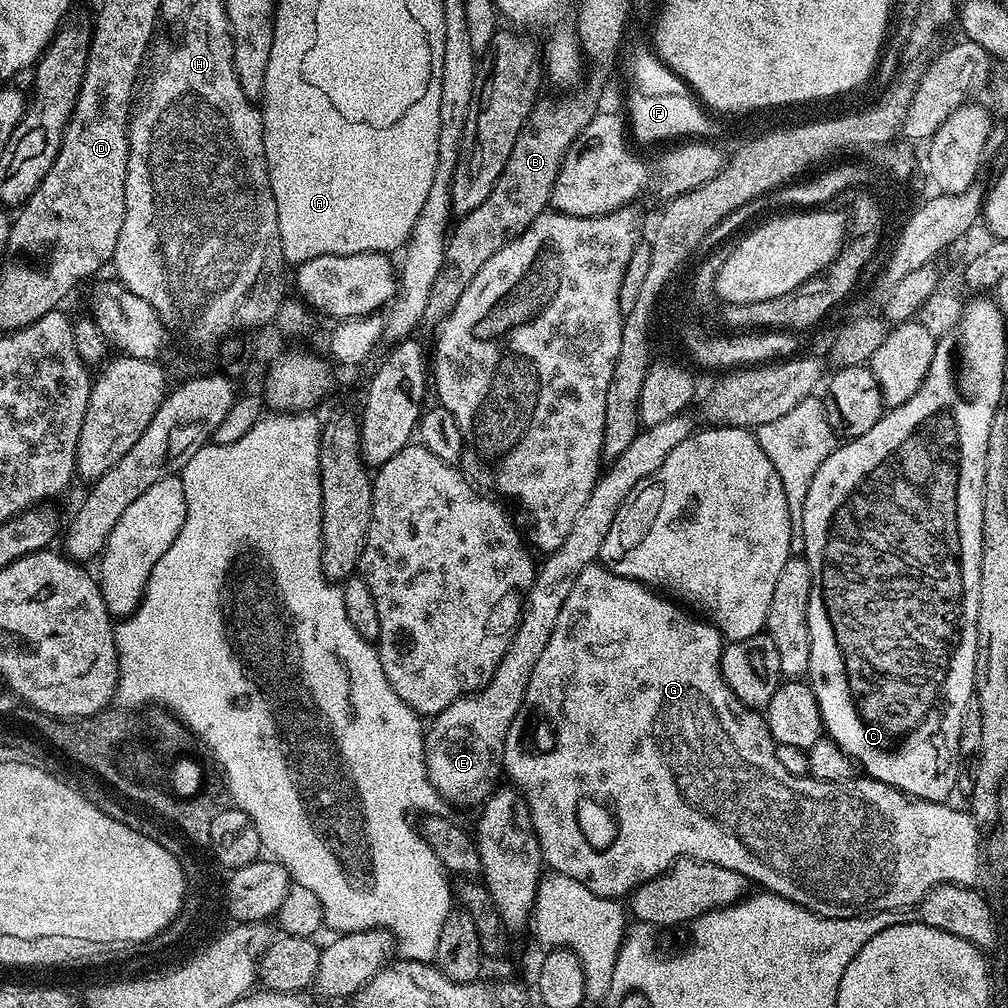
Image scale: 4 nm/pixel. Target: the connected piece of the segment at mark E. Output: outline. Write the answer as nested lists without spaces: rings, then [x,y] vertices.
[[[681,414],[658,422],[658,426],[641,427],[634,442],[603,469],[590,498],[586,498],[586,506],[578,510],[578,518],[574,518],[574,526],[570,526],[570,534],[566,534],[562,546],[547,553],[543,557],[544,565],[541,563],[537,567],[532,587],[526,592],[520,625],[512,633],[510,646],[502,662],[498,662],[492,681],[431,717],[424,738],[424,766],[437,797],[444,799],[445,796],[452,804],[480,806],[492,795],[498,784],[496,779],[502,776],[506,734],[510,726],[517,723],[520,707],[525,707],[524,695],[530,674],[534,674],[534,666],[538,666],[538,658],[542,658],[542,650],[546,650],[546,642],[550,642],[550,634],[554,634],[554,625],[558,623],[558,614],[574,586],[574,578],[578,578],[586,566],[597,563],[610,522],[614,522],[614,514],[618,514],[630,490],[654,474],[678,442],[692,435],[694,425],[686,417]]]

